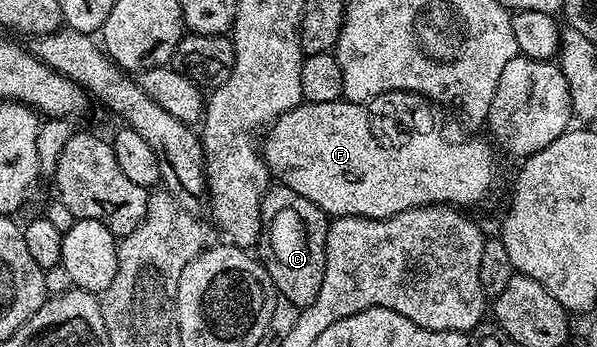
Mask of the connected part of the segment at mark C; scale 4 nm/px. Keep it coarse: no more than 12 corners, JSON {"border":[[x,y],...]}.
{"border":[[269,187],[258,259],[298,309],[318,298],[329,217]]}

